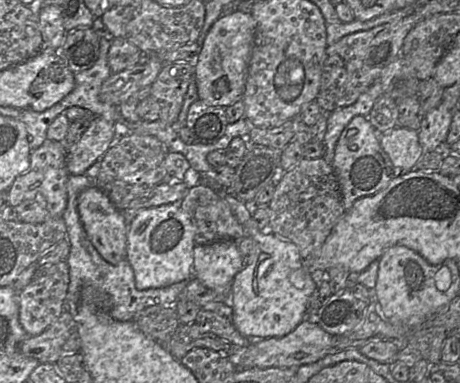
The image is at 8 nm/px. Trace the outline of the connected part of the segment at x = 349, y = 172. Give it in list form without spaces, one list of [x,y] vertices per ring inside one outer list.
[[[357,115],[343,129],[334,150],[332,167],[337,176],[342,195],[342,205],[349,210],[354,202],[384,188],[402,172],[395,168],[381,147],[379,135],[365,116]]]

